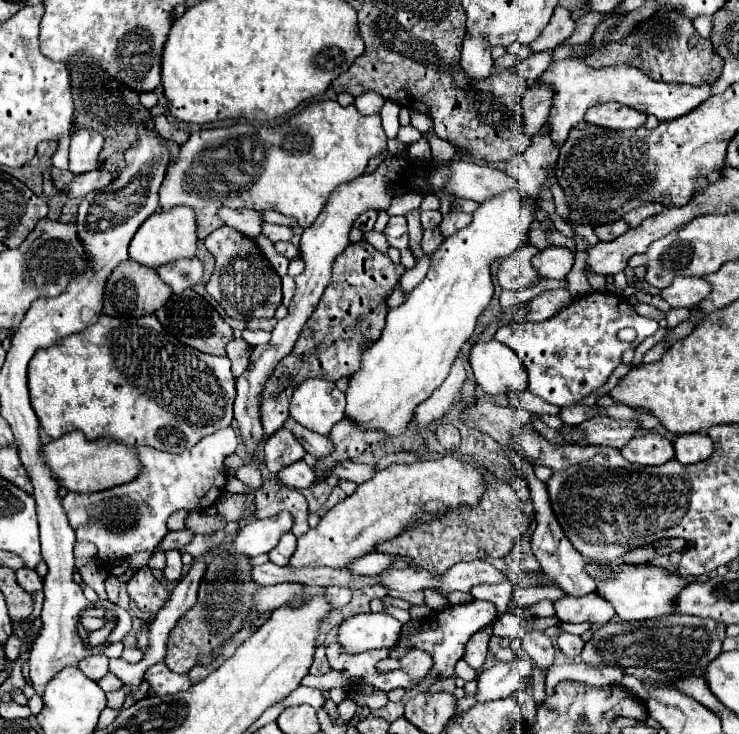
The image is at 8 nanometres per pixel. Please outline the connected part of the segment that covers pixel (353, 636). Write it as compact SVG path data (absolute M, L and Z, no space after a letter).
M360 613L360 615L352 615L352 617L344 619L342 625L338 627L338 645L346 653L364 653L364 651L370 651L370 649L380 649L380 647L392 649L398 643L400 629L402 629L402 623L396 621L394 617L390 617L388 613Z

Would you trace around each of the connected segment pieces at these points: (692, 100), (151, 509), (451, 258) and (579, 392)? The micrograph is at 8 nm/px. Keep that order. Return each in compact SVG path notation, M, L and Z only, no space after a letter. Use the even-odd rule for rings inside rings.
M576 59L552 61L550 67L546 69L546 73L542 75L542 81L552 85L552 89L556 91L548 121L552 125L550 137L552 137L554 145L558 145L558 147L564 145L572 125L580 123L584 119L584 113L592 105L616 101L616 103L628 105L636 111L642 111L646 115L656 115L658 121L672 121L672 119L678 119L678 117L694 111L700 103L704 103L712 95L712 85L682 85L682 83L654 81L642 69L628 65L628 63L592 69L584 61L576 61Z
M226 427L204 437L180 455L170 455L152 447L138 447L138 457L144 469L138 479L98 493L68 493L62 499L76 537L80 541L92 541L98 547L98 559L102 563L126 559L138 551L152 551L168 533L166 519L174 511L204 511L216 503L226 483L224 457L234 453L236 443L234 429Z
M534 135L528 151L512 157L508 161L508 169L506 169L506 173L512 175L520 183L520 187L530 195L530 201L526 205L522 205L518 193L508 191L508 193L502 193L500 197L494 197L494 199L482 203L474 211L472 223L466 229L458 231L456 235L448 237L436 249L436 253L432 255L432 265L430 265L428 275L416 289L410 291L410 297L406 299L406 303L388 311L386 327L384 327L380 339L374 341L374 345L370 345L370 349L366 349L362 353L358 371L348 377L348 389L344 395L348 401L346 417L350 421L354 421L356 425L360 425L364 429L384 431L390 437L402 435L406 431L408 423L412 421L414 409L422 401L426 401L432 395L432 391L448 377L450 367L452 367L454 359L458 357L460 347L474 333L478 315L488 307L488 303L492 299L492 293L494 293L494 285L492 285L492 277L490 277L492 263L496 261L496 257L500 259L500 257L514 253L528 239L530 223L534 221L534 213L538 211L540 187L548 187L548 183L546 183L548 167L556 163L558 151L560 149L552 145L548 135Z
M592 291L574 297L572 305L540 323L512 323L498 327L494 339L512 347L528 369L528 391L558 407L578 405L584 397L598 391L620 365L622 353L638 347L646 337L654 335L658 321L640 317L634 307L618 295ZM624 327L636 329L638 337L632 343L622 343L618 331Z

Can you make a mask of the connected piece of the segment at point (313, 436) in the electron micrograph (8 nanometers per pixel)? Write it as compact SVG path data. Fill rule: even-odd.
M286 421L286 427L290 427L290 431L294 433L294 437L300 441L300 445L304 447L306 453L314 455L314 457L326 457L330 451L332 451L332 443L326 435L320 435L320 433L314 433L314 431L308 431L306 427L302 427L300 423L294 423L292 421Z

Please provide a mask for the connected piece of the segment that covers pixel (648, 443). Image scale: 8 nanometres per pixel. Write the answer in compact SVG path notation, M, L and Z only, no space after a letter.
M654 433L630 439L628 445L624 445L620 451L624 459L640 465L662 465L674 459L672 441L666 439L664 435L654 435Z

